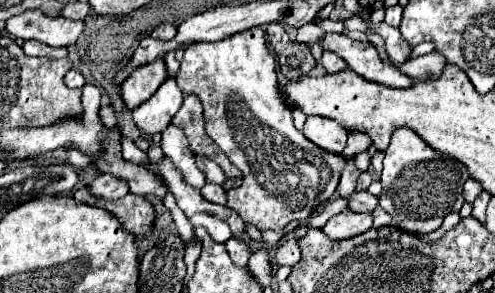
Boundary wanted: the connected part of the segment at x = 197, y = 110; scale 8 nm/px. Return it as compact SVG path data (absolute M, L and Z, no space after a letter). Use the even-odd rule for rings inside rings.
M187 96L183 100L183 106L179 108L179 112L173 116L173 126L181 128L189 140L189 148L199 154L199 156L207 156L211 160L215 160L221 170L225 172L227 178L241 178L241 172L229 162L225 154L219 152L219 146L209 140L205 132L205 120L203 118L203 107L197 96Z

